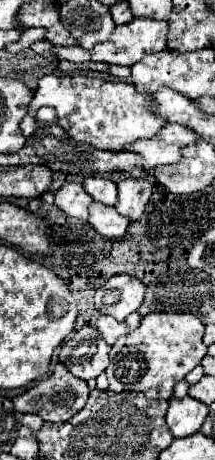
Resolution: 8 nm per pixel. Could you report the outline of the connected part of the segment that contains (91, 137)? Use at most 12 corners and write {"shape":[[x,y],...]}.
{"shape":[[44,75],[22,121],[56,109],[76,141],[118,151],[166,125],[130,83]]}

